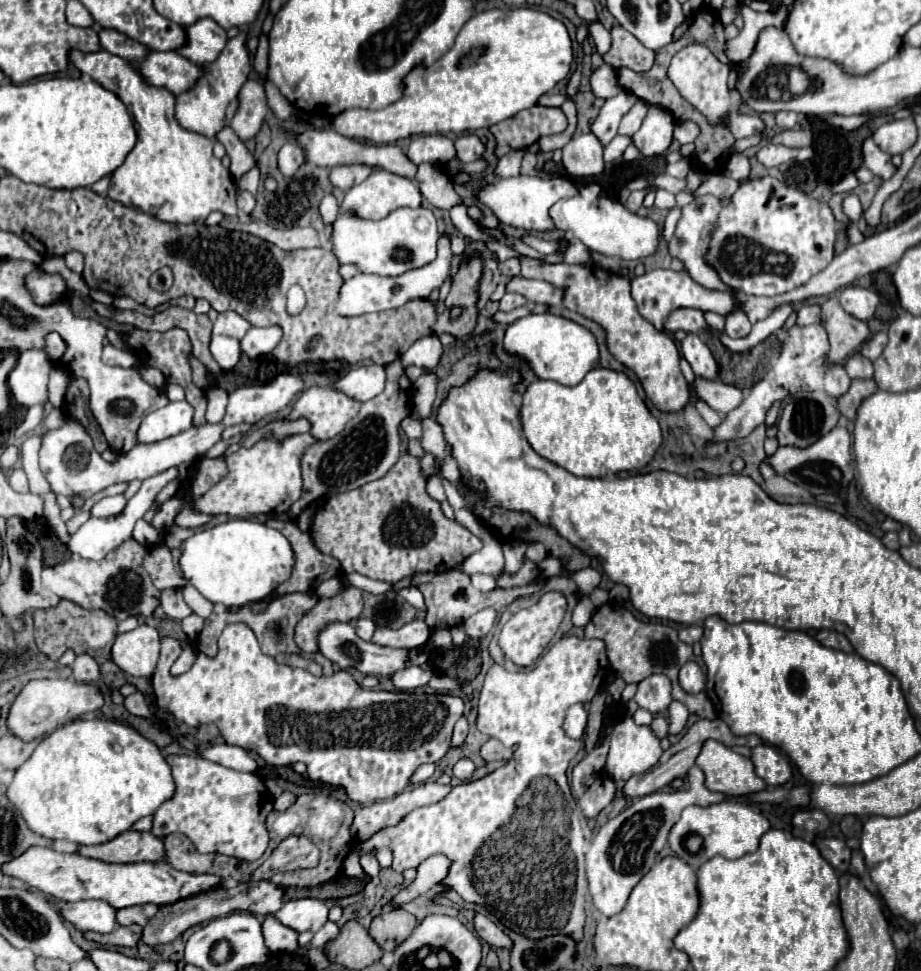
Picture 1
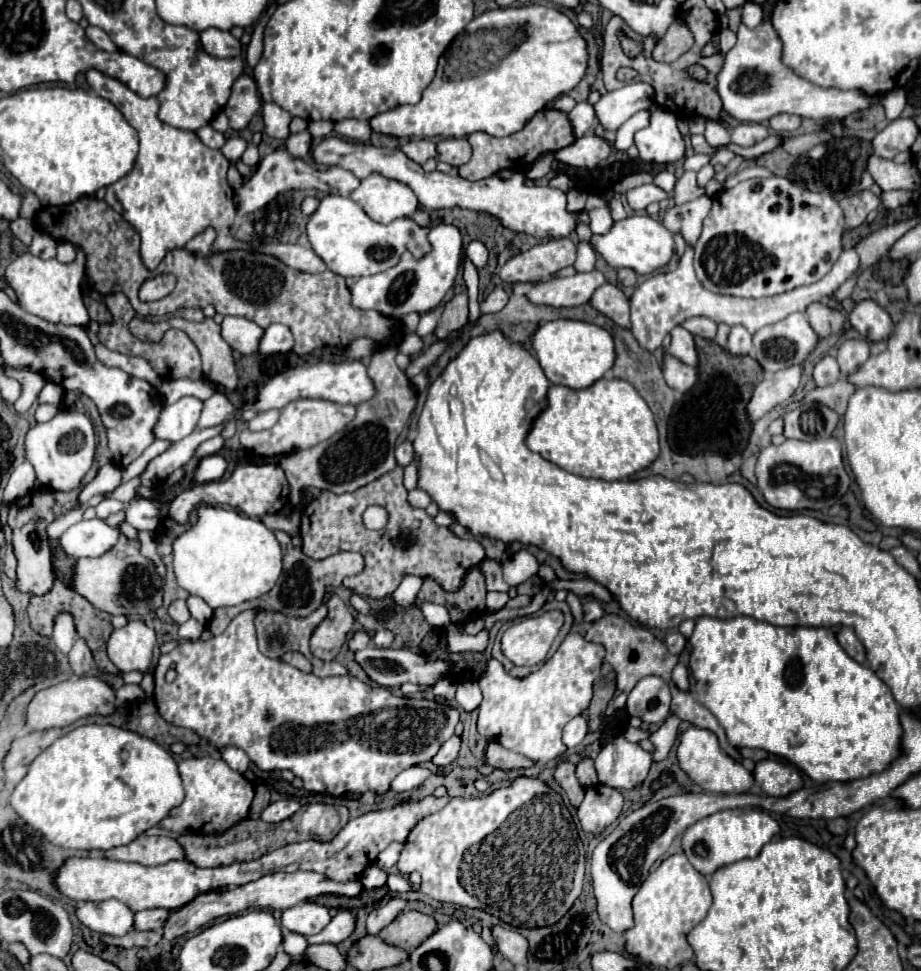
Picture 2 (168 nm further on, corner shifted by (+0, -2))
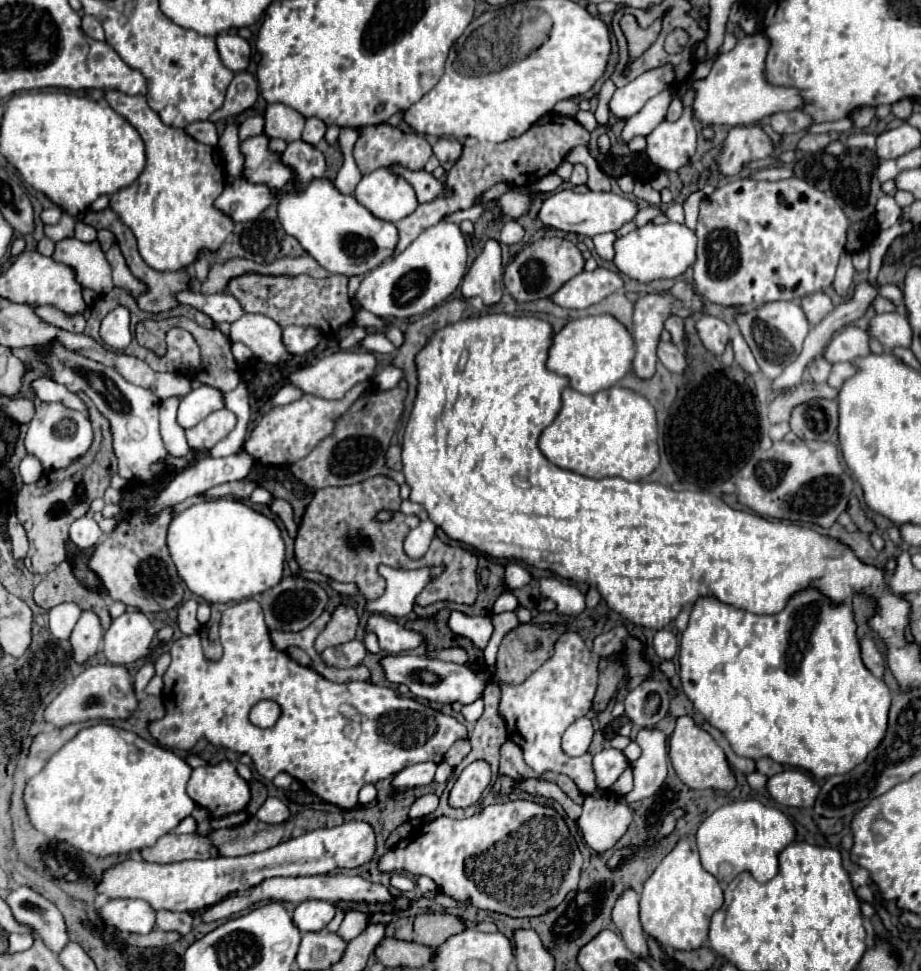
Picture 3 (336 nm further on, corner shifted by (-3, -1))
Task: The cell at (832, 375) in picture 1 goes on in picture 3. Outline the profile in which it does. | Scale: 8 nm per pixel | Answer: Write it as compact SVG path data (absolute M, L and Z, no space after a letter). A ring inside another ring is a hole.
M817 357L807 369L809 369L809 373L811 373L811 377L813 377L815 383L825 383L827 377L829 377L829 373L831 373L831 367L833 367L833 365L827 363L827 359Z

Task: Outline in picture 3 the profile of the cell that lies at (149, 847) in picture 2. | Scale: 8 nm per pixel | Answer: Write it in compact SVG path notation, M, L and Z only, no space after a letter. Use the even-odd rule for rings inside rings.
M167 833L157 839L153 847L139 851L145 861L151 863L175 863L183 859L209 859L217 855L217 849L207 837L201 835L175 835Z

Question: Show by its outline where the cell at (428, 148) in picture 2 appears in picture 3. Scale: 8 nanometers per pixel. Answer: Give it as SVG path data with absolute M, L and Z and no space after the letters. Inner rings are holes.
M387 123L381 125L371 125L371 127L361 127L359 129L359 141L355 143L355 161L361 169L361 173L371 173L379 167L389 167L393 163L401 163L409 169L423 169L427 159L433 155L431 145L427 143L425 137L417 135L417 133L403 133L397 127L391 127Z

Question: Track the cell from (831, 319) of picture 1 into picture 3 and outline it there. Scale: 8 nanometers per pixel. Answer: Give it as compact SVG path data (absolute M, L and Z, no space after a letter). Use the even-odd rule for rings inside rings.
M823 291L813 293L813 295L807 295L803 299L801 307L803 307L803 311L805 311L805 315L807 315L807 319L809 319L811 325L821 323L835 309L835 305L831 303L831 299Z

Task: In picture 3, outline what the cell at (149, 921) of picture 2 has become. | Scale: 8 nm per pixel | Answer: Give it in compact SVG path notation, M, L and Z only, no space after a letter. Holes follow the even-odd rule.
M157 911L155 927L161 931L177 931L181 935L189 933L193 927L193 917L189 913L173 913L173 911Z

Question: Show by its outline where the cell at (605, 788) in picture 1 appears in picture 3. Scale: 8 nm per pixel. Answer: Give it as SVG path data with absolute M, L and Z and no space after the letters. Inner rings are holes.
M603 791L601 797L585 797L583 813L577 819L577 825L583 831L585 843L593 851L603 853L621 839L631 821L633 811L629 805L617 793Z

